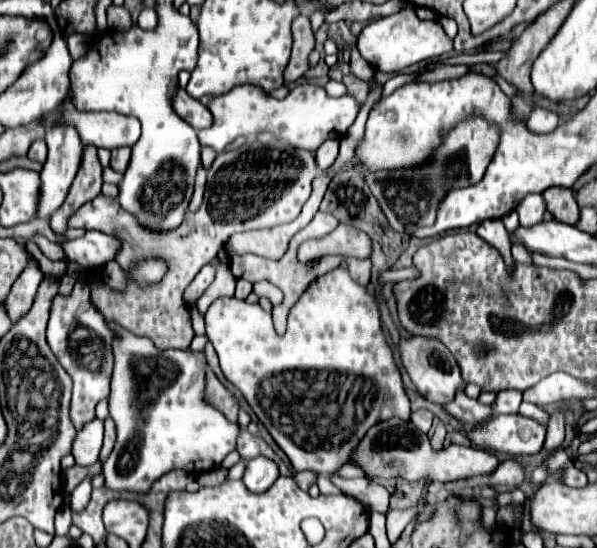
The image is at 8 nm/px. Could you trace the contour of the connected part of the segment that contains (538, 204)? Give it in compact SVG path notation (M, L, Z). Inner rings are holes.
M527 195L525 199L517 205L517 211L519 216L519 223L523 227L531 227L535 223L541 223L543 221L543 213L545 213L545 201L541 195Z

